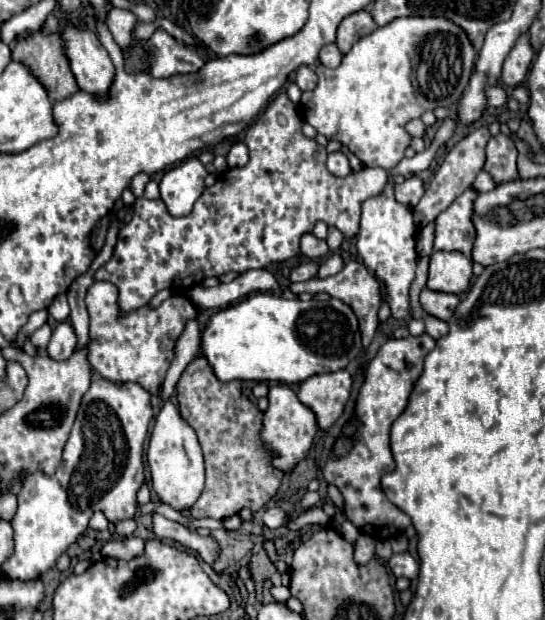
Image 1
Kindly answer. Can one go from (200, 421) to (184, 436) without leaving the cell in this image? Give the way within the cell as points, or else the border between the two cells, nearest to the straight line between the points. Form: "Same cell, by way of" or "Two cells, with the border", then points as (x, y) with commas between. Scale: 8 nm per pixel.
Two cells, with the border (174, 401), (177, 403), (181, 417), (197, 434), (204, 457), (206, 475), (203, 494), (197, 499), (192, 509), (182, 512)

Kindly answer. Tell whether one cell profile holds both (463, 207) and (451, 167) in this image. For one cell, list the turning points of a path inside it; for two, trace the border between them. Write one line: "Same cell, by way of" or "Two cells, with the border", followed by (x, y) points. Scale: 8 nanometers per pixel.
Two cells, with the border (435, 222), (435, 219), (445, 209), (448, 209), (461, 193), (472, 188)

